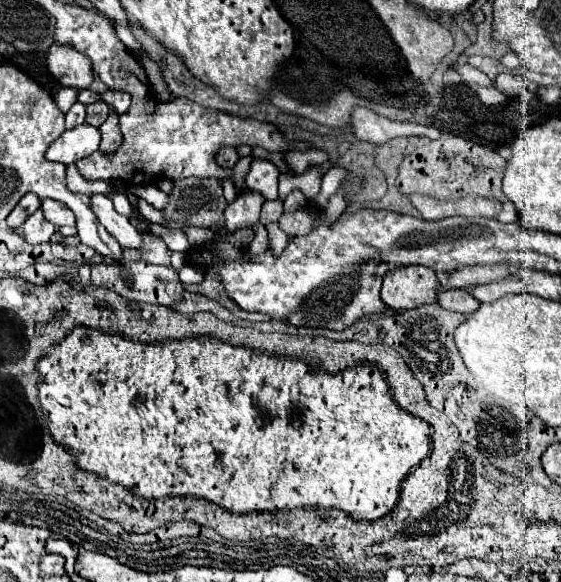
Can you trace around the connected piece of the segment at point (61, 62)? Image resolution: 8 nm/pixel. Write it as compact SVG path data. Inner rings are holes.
M53 43L49 47L47 69L63 87L89 87L93 81L93 67L89 65L89 57L77 53L77 49L69 45Z

